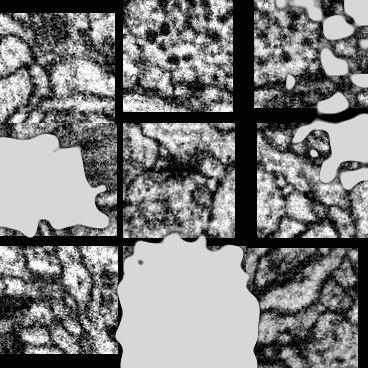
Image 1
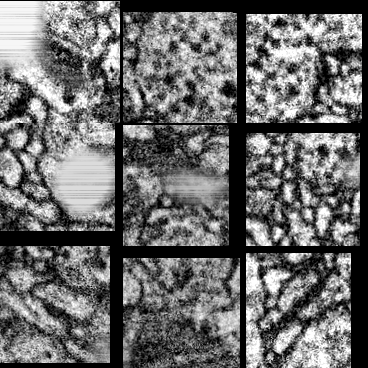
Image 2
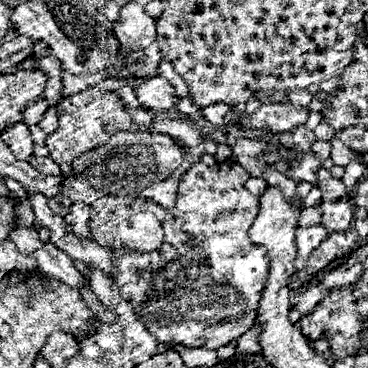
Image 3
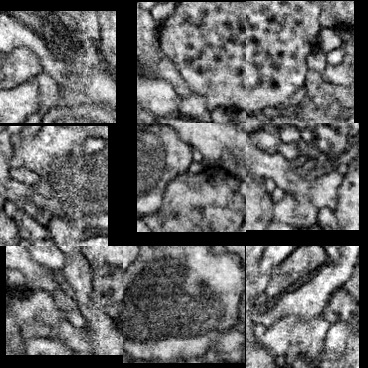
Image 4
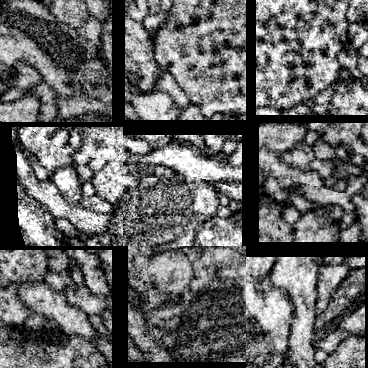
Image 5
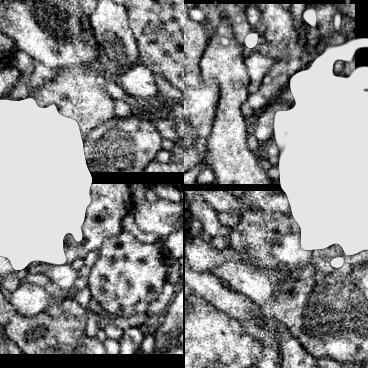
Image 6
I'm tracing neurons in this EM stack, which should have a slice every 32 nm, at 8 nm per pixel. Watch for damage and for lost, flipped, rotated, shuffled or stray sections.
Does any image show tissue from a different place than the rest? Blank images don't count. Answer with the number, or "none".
none

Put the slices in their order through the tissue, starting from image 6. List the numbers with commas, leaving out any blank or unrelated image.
6, 2, 3, 5, 4, 1

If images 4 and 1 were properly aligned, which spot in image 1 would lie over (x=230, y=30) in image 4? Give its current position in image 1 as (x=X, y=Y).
(x=193, y=6)

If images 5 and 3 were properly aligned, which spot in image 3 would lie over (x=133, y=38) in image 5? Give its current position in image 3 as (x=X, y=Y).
(x=135, y=20)

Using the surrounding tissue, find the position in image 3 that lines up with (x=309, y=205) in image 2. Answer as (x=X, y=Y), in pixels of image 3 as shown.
(x=339, y=165)

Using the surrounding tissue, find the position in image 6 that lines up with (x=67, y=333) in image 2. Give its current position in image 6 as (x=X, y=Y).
(x=243, y=311)

